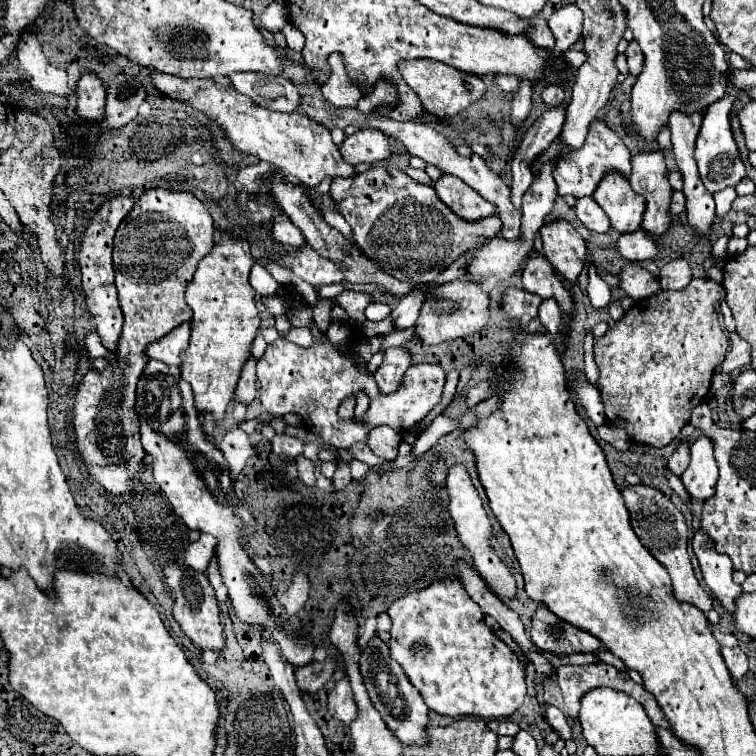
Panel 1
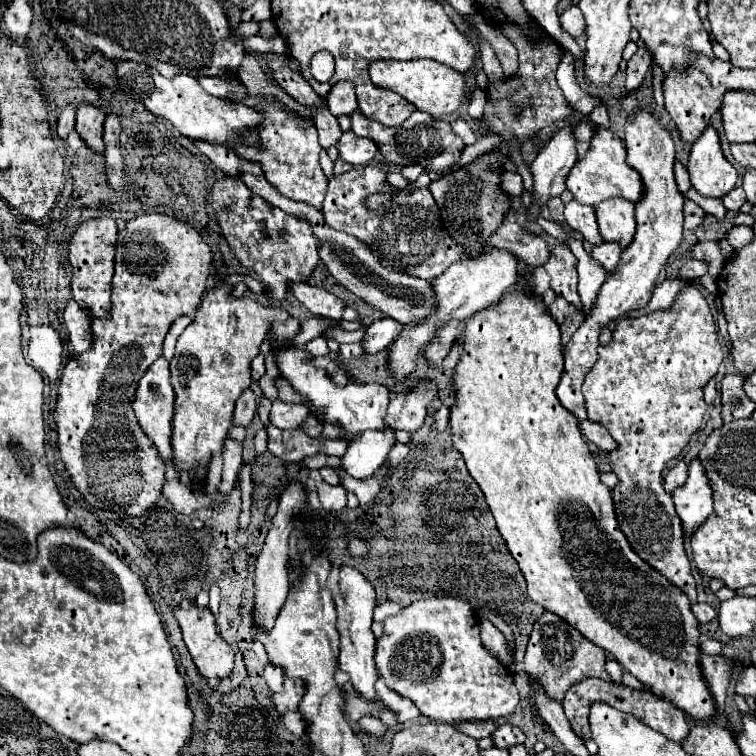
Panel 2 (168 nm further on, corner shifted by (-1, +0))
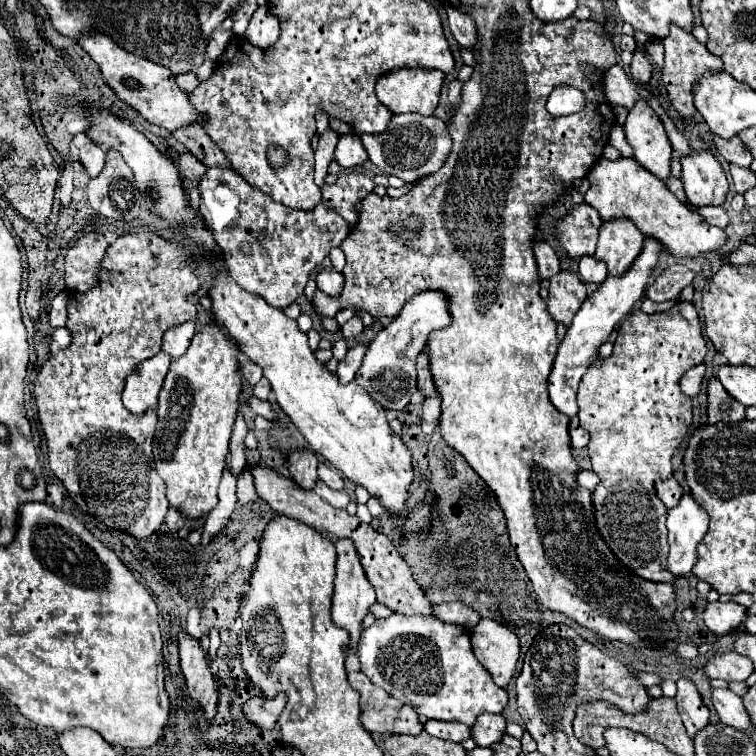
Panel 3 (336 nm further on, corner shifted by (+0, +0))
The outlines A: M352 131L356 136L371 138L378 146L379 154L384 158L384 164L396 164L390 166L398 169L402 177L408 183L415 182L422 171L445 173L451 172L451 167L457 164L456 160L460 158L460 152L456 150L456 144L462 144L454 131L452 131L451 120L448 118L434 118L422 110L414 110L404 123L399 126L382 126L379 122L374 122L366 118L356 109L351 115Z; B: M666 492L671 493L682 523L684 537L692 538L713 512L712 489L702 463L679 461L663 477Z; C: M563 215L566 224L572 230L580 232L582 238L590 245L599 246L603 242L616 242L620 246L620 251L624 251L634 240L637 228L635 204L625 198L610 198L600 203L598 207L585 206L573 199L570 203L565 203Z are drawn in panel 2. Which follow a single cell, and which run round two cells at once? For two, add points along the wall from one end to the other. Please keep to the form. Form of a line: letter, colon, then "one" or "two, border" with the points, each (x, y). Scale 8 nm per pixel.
A: two, border (397, 168), (403, 165), (418, 164), (423, 170)
B: two, border (688, 464), (687, 478), (681, 485), (670, 492)
C: two, border (595, 207), (594, 213), (598, 233), (603, 241)

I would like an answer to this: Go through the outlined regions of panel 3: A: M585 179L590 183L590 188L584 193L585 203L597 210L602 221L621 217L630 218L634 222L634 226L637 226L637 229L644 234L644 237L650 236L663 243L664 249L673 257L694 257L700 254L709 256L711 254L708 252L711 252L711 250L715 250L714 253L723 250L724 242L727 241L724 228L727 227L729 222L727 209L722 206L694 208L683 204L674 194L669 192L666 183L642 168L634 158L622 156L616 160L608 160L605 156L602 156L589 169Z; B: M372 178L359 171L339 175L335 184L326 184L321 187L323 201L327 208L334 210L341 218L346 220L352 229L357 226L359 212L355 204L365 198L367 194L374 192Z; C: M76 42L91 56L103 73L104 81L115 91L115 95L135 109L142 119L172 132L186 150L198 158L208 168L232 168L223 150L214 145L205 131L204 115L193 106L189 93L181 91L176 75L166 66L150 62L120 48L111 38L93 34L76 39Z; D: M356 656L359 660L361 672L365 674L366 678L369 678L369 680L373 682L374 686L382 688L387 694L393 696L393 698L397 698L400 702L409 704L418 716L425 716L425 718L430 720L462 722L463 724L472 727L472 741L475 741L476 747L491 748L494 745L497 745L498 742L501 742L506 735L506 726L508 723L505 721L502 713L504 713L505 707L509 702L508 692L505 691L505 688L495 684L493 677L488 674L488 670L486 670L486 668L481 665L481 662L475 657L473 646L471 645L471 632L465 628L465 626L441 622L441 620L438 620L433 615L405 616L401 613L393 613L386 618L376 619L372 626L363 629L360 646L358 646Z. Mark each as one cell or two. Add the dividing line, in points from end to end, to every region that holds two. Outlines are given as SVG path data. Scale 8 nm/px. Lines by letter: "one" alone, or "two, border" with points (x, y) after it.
A: two, border (692, 207), (705, 221), (723, 229)
B: one
C: two, border (203, 127), (197, 124), (184, 125), (172, 132)
D: two, border (501, 714), (485, 712), (471, 726)

